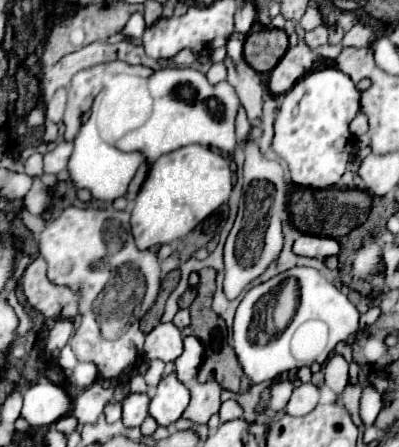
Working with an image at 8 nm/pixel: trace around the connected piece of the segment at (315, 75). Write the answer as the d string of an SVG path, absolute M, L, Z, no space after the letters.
M318 65L282 95L282 105L274 123L272 149L288 163L296 185L326 189L336 185L344 175L350 157L356 153L356 137L348 131L348 125L358 113L358 107L360 91L354 81L332 65Z

